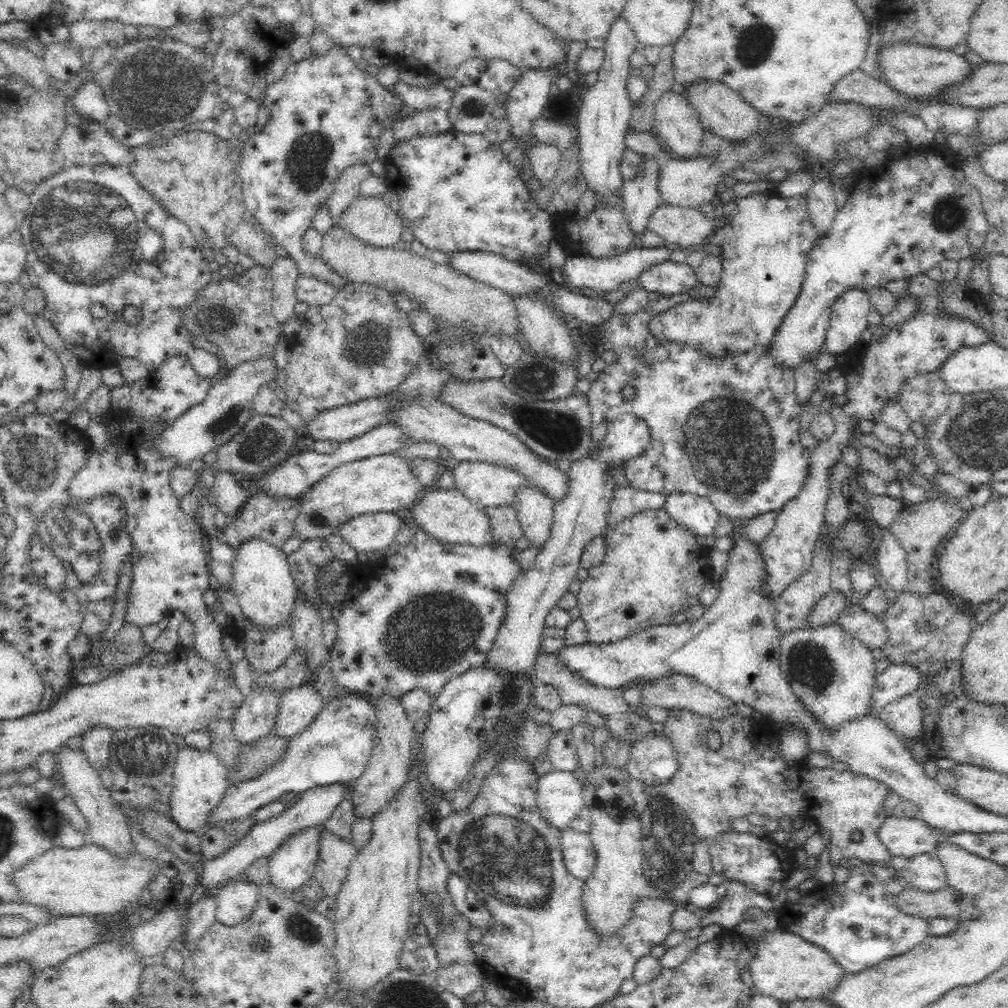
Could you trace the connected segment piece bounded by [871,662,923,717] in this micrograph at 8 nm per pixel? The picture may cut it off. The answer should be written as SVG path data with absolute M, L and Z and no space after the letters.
M907 662L890 663L881 673L877 674L874 692L871 696L871 716L878 716L887 704L914 692L921 684L923 674L919 666Z

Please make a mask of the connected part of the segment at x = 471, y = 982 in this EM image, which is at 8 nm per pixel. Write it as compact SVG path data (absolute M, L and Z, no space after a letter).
M452 963L448 968L438 968L434 980L447 992L464 1000L482 987L485 975L476 965Z

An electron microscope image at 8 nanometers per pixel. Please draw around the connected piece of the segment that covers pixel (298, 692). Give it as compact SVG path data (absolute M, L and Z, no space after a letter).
M311 681L285 689L279 700L274 734L292 738L307 729L326 702Z

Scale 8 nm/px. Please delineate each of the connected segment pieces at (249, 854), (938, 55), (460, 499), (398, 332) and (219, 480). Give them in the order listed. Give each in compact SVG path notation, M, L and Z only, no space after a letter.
M340 783L316 786L299 794L301 799L293 806L288 806L278 816L256 823L238 844L223 852L220 856L204 860L199 874L198 895L211 894L220 886L231 882L238 874L242 874L247 866L259 858L269 857L287 838L307 828L319 827L328 820L332 811L338 806L348 791Z
M912 42L884 46L876 57L882 68L882 82L905 95L922 98L940 98L943 89L954 83L962 83L973 70L963 56L958 56L949 48L928 47Z
M444 488L422 494L411 508L418 527L431 534L436 540L474 547L493 543L492 528L485 509L465 498L465 495L458 490L444 490Z
M349 282L328 304L309 305L302 314L301 330L292 338L292 354L282 372L277 374L277 386L286 393L285 405L310 422L326 409L387 394L400 387L414 370L422 352L429 349L428 343L412 331L408 315L394 305L388 291L367 283Z
M218 471L213 475L216 481L211 487L211 495L216 499L217 509L227 517L232 516L246 500L248 492L236 483L237 476L230 472Z

